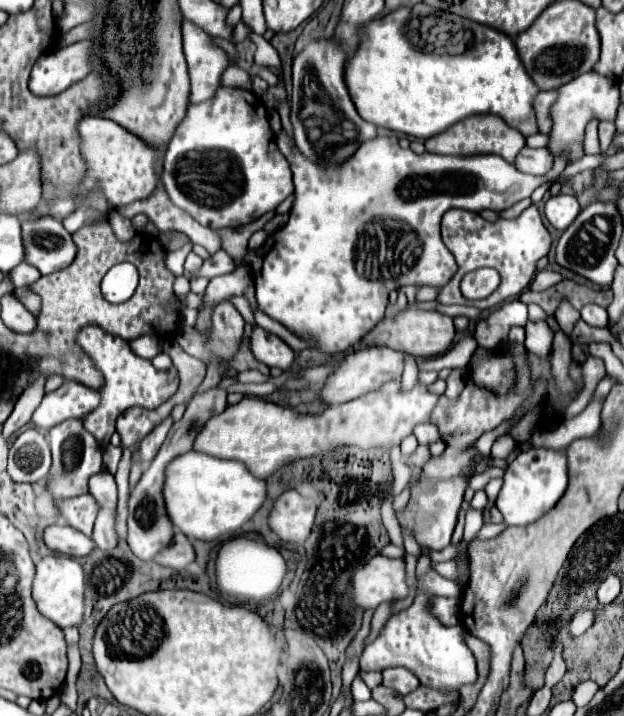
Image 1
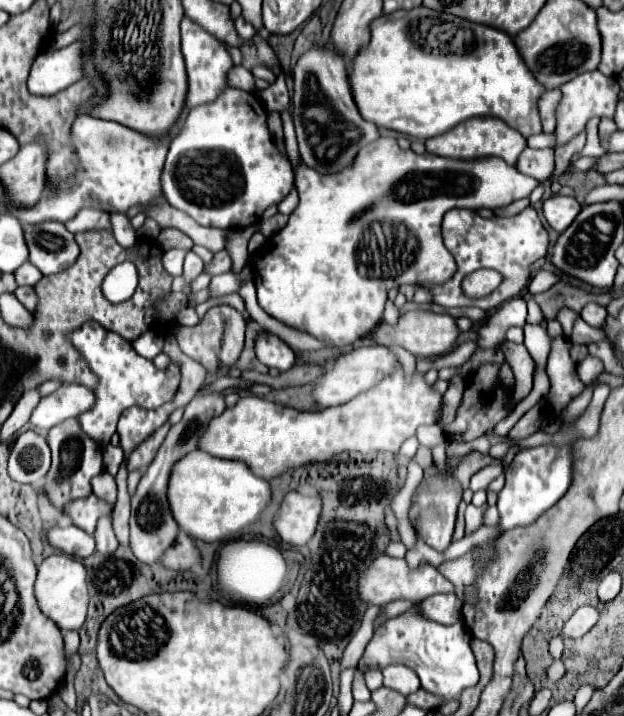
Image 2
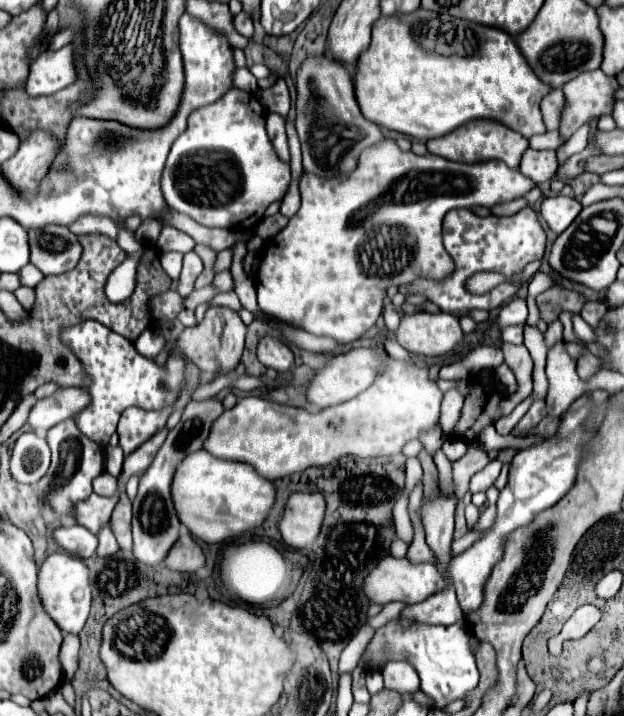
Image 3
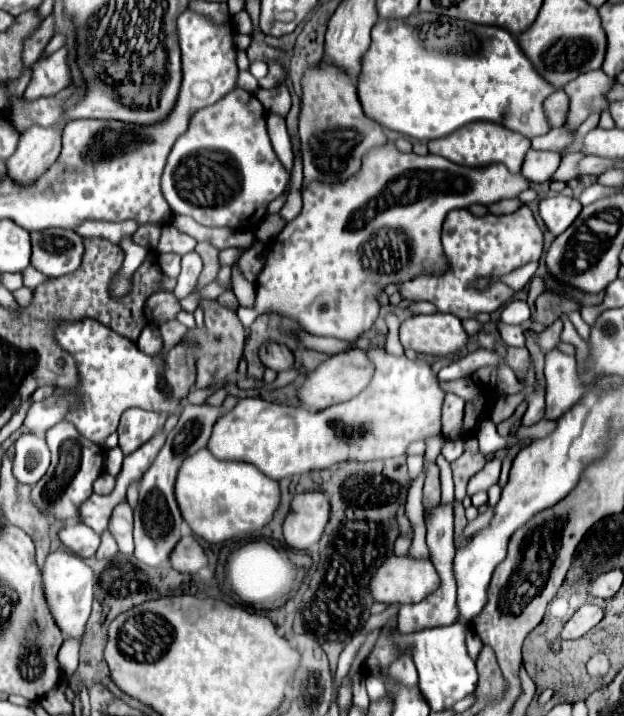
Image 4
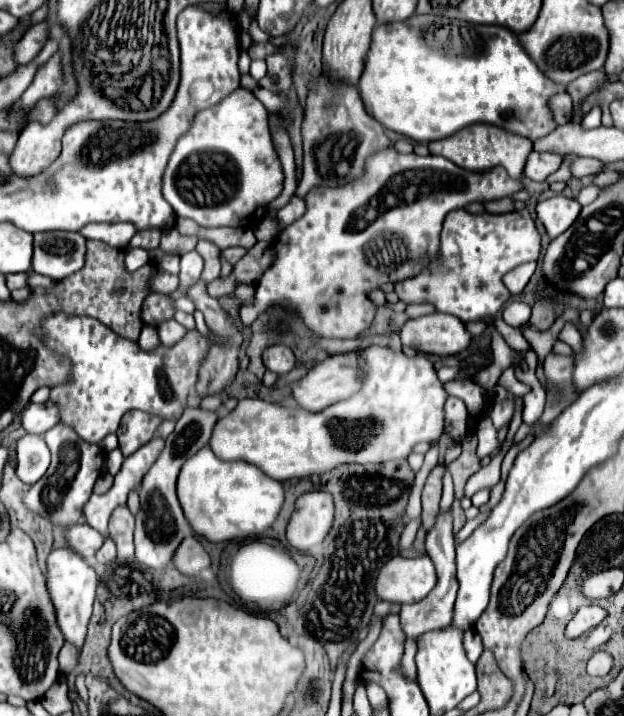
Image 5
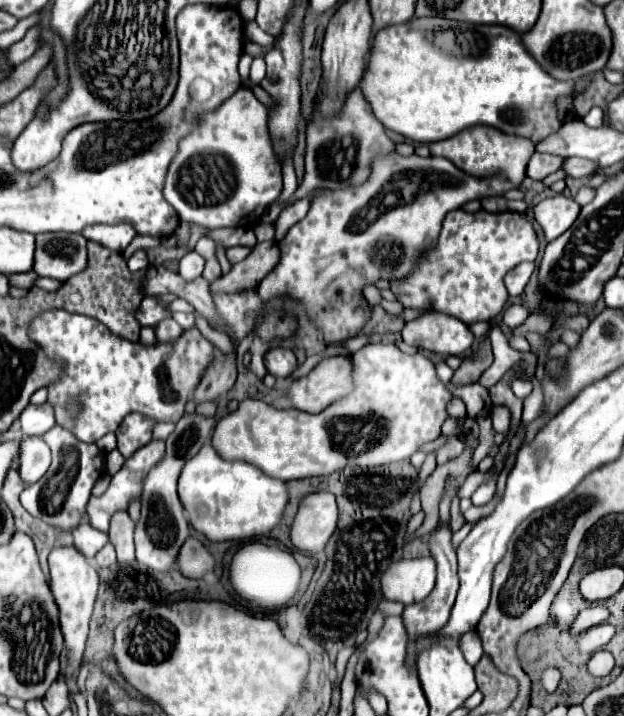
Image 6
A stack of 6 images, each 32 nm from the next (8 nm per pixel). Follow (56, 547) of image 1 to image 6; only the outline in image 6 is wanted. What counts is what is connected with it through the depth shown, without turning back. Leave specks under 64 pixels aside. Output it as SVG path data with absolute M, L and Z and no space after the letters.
M88 522L78 524L72 528L72 546L76 546L78 552L82 552L86 558L94 558L96 552L108 542L108 534L92 528Z

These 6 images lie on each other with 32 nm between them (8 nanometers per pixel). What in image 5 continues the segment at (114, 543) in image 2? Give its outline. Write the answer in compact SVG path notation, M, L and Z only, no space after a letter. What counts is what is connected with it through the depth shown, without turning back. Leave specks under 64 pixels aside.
M106 538L102 548L96 552L96 560L98 562L108 562L108 564L114 564L116 562L116 544L112 538Z

